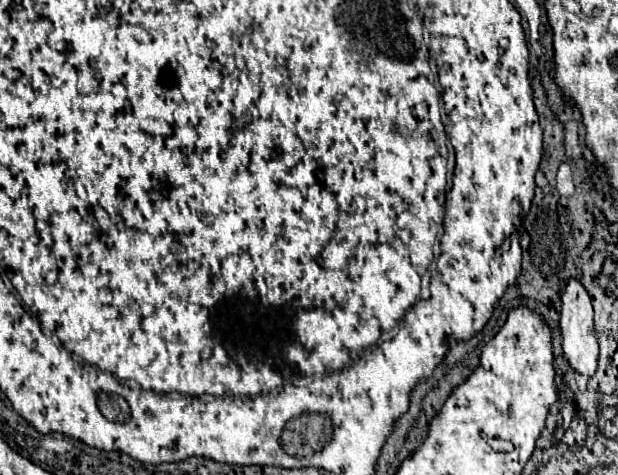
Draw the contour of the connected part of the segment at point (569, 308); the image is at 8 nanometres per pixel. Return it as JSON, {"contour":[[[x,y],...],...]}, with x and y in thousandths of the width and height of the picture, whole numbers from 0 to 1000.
{"contour":[[[926,585],[919,589],[919,602],[909,619],[909,653],[906,653],[906,691],[909,691],[909,724],[913,724],[913,745],[922,762],[922,771],[935,787],[958,792],[968,771],[968,720],[961,703],[961,657],[958,657],[958,632],[942,602],[939,589]]]}

